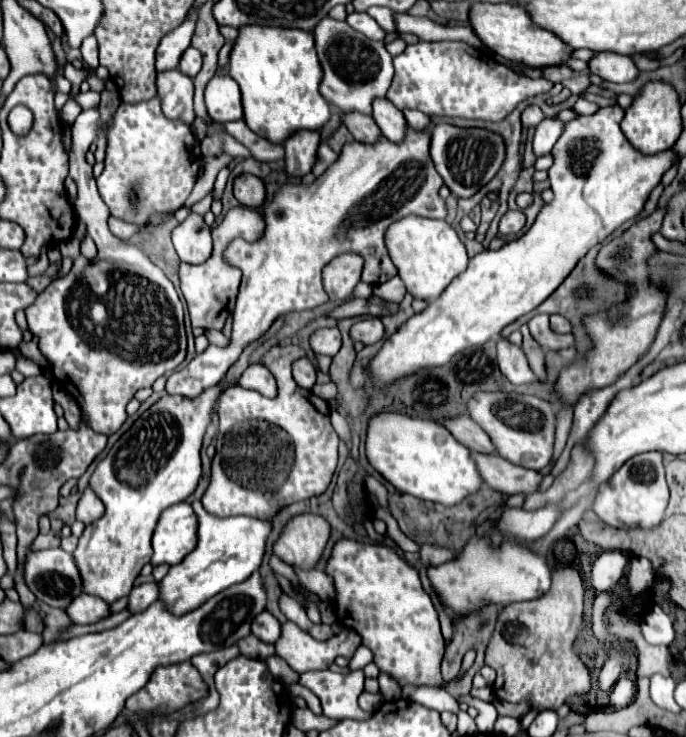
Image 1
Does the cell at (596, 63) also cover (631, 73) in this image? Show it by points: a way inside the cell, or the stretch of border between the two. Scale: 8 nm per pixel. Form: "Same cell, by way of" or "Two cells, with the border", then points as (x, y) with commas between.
Same cell, by way of (631, 67)

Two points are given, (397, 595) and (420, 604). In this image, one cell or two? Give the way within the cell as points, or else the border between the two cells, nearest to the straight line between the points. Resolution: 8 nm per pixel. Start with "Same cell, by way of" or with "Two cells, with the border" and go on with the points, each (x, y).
Same cell, by way of (407, 596)

